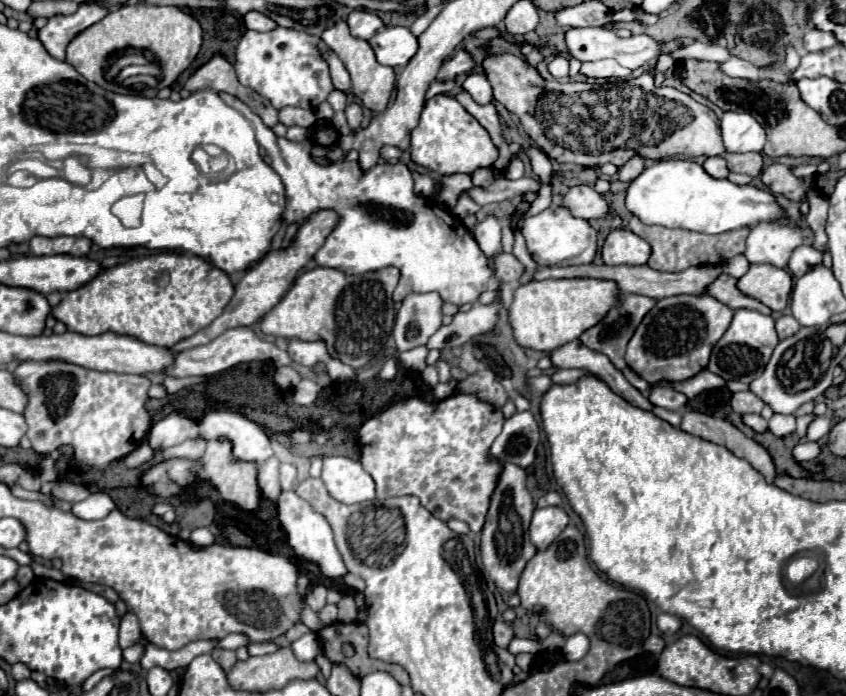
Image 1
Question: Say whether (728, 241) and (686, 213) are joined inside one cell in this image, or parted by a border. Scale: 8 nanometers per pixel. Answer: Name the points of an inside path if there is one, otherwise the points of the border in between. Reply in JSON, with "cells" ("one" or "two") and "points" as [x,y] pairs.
{"cells":"two","points":[[633,215],[648,225],[692,230],[710,235],[722,234],[723,232],[744,227],[751,229]]}

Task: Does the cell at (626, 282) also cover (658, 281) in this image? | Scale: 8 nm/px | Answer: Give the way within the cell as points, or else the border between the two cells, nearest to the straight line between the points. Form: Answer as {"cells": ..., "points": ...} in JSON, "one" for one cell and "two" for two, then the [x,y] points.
{"cells":"one","points":[[643,283]]}

